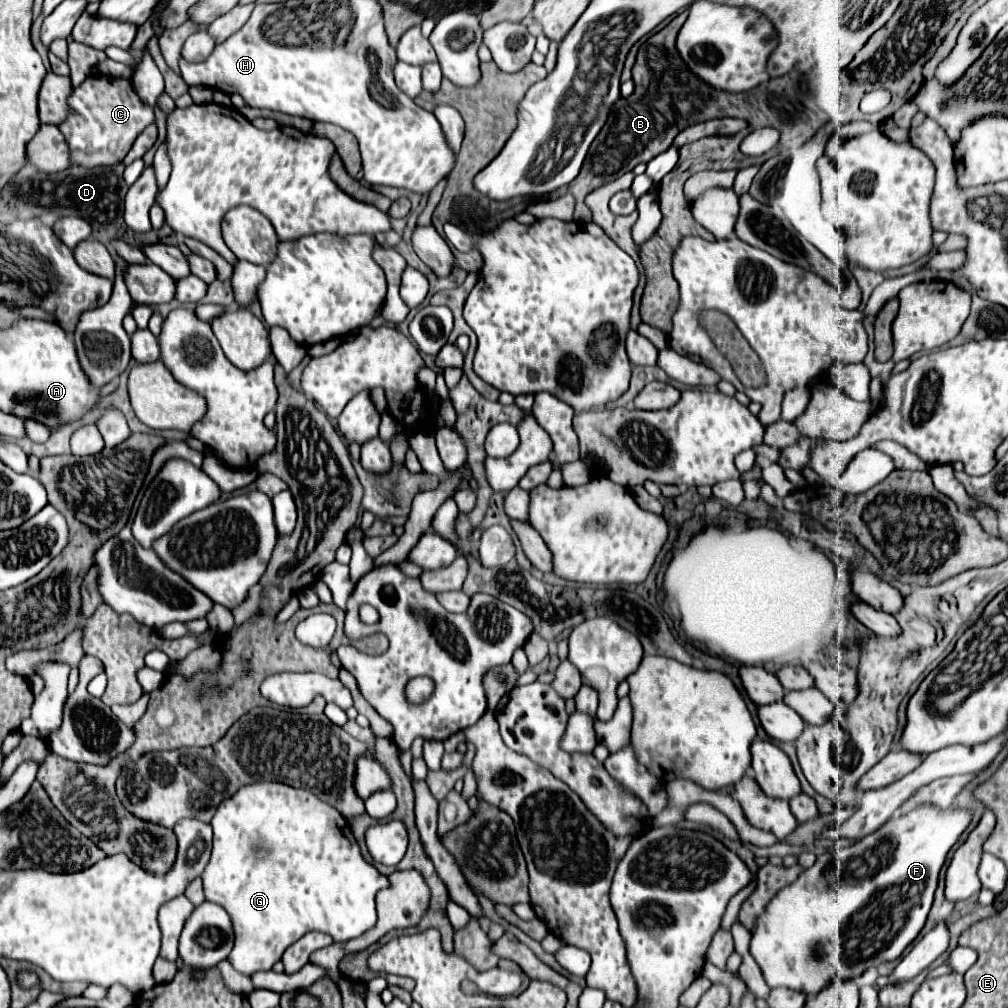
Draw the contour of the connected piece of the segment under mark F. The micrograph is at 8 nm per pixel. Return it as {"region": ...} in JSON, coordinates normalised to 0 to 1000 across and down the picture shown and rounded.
{"region":[[[915,800],[899,810],[883,812],[873,823],[841,841],[823,843],[812,849],[784,879],[772,883],[746,923],[744,946],[754,958],[760,976],[764,980],[780,978],[804,988],[812,986],[827,968],[849,970],[867,956],[889,952],[915,923],[927,893],[931,865],[962,812],[964,806],[960,804]]]}

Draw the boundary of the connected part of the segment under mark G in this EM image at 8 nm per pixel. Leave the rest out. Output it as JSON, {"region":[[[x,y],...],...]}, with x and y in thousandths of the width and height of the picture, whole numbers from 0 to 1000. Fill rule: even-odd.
{"region":[[[278,776],[240,780],[216,800],[208,817],[212,821],[212,841],[200,865],[200,879],[204,893],[228,907],[232,940],[224,952],[236,964],[248,968],[256,962],[268,962],[282,942],[306,925],[321,925],[331,935],[345,935],[373,917],[371,891],[375,883],[385,879],[385,871],[361,855],[343,812],[310,786]]]}

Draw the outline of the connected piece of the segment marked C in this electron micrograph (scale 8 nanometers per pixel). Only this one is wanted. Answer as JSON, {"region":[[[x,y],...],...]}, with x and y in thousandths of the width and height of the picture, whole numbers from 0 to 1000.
{"region":[[[89,73],[67,97],[69,113],[65,121],[58,123],[69,149],[71,163],[77,165],[111,165],[119,163],[141,129],[153,121],[153,109],[139,101],[125,77],[111,77],[103,73]]]}

